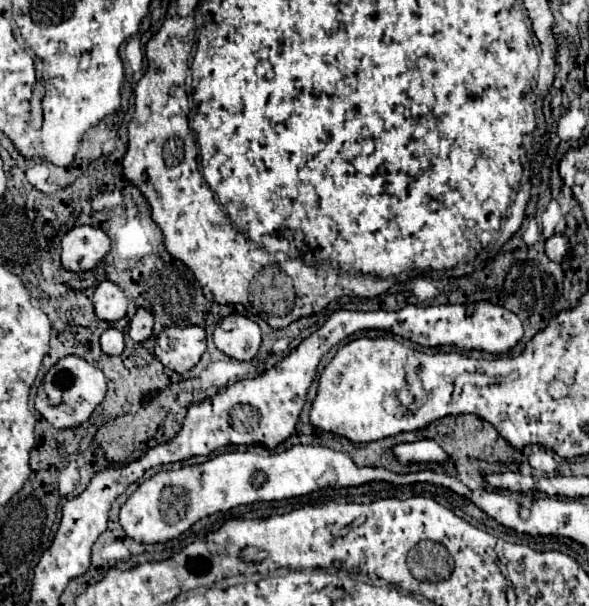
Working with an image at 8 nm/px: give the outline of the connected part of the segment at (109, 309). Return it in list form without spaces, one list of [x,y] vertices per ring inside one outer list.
[[[102,281],[96,287],[92,303],[94,303],[98,319],[104,319],[104,321],[122,319],[126,315],[126,307],[128,307],[124,291],[118,285],[114,285],[112,281]]]

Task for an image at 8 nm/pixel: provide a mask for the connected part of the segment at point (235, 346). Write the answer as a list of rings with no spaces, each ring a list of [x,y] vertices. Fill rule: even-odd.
[[[230,313],[216,325],[214,343],[228,357],[250,361],[260,347],[260,327],[242,313]]]

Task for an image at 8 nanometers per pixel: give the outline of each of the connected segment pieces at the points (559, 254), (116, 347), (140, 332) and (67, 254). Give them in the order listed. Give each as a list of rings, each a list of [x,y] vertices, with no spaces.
[[[552,235],[548,241],[546,241],[546,255],[552,259],[552,261],[560,261],[560,259],[566,259],[566,241],[562,235]]]
[[[110,327],[102,333],[100,337],[100,345],[102,345],[102,351],[108,353],[108,355],[120,355],[124,351],[124,337],[118,329]]]
[[[138,307],[134,317],[130,319],[130,329],[128,329],[128,335],[134,339],[134,341],[146,341],[150,335],[152,335],[152,313],[148,313],[146,309]]]
[[[72,227],[62,237],[62,267],[68,271],[90,271],[110,251],[110,239],[100,227]]]

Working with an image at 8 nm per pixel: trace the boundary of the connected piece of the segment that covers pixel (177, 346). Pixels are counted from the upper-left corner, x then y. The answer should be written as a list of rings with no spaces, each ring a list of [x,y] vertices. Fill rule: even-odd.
[[[198,325],[166,327],[158,333],[154,355],[176,373],[190,371],[206,351],[206,333]]]

